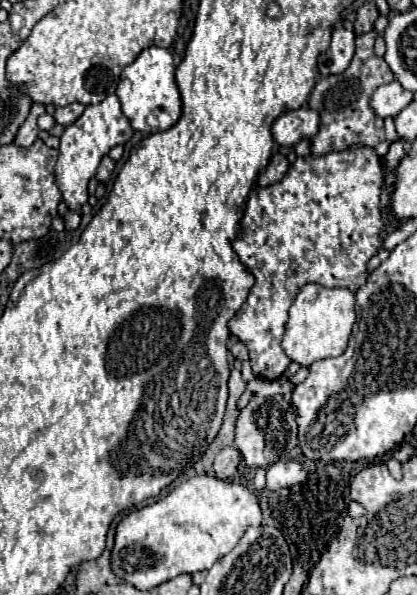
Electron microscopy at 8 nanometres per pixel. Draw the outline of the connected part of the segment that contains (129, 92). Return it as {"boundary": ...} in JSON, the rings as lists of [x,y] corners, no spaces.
{"boundary":[[[155,45],[147,47],[131,65],[121,71],[117,97],[133,129],[144,135],[173,127],[181,117],[181,93],[175,83],[175,63],[171,51]]]}

